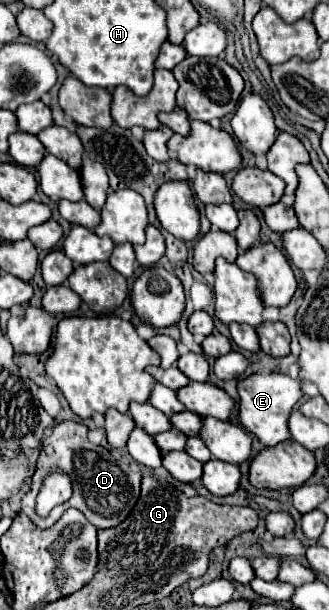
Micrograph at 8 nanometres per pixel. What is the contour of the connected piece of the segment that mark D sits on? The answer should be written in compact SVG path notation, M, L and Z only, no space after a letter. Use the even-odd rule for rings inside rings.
M60 422L52 428L46 442L42 442L42 452L40 452L40 458L38 458L38 466L36 466L34 476L32 476L32 488L22 498L22 512L34 522L34 526L50 528L66 512L66 508L78 508L96 530L106 530L106 528L118 526L118 522L122 522L126 518L126 514L138 502L140 478L142 478L140 472L132 472L128 468L128 464L120 464L118 460L114 460L112 454L106 448L94 446L88 440L86 434L88 434L88 428L84 424ZM50 464L54 464L56 468L62 468L70 474L74 494L72 494L70 502L66 502L62 506L56 506L50 512L48 518L38 518L34 514L34 500L36 500L36 494L40 490L44 474L50 470Z

